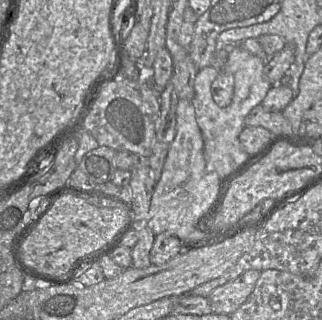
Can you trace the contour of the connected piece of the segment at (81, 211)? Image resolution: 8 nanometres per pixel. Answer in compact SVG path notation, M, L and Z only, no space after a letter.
M64 194L22 242L21 260L32 272L55 278L65 277L78 259L108 246L124 227L126 219L125 208L109 199Z

